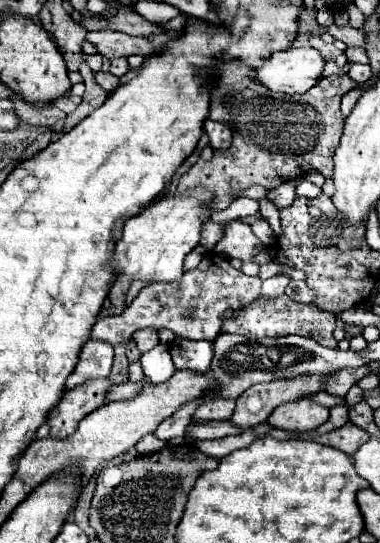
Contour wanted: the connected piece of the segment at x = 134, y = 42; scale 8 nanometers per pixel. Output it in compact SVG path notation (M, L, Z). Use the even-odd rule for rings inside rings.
M111 28L97 30L97 32L87 32L87 40L93 42L105 58L129 58L133 54L147 56L147 54L157 54L157 48L151 44L149 38L143 36L129 36Z

